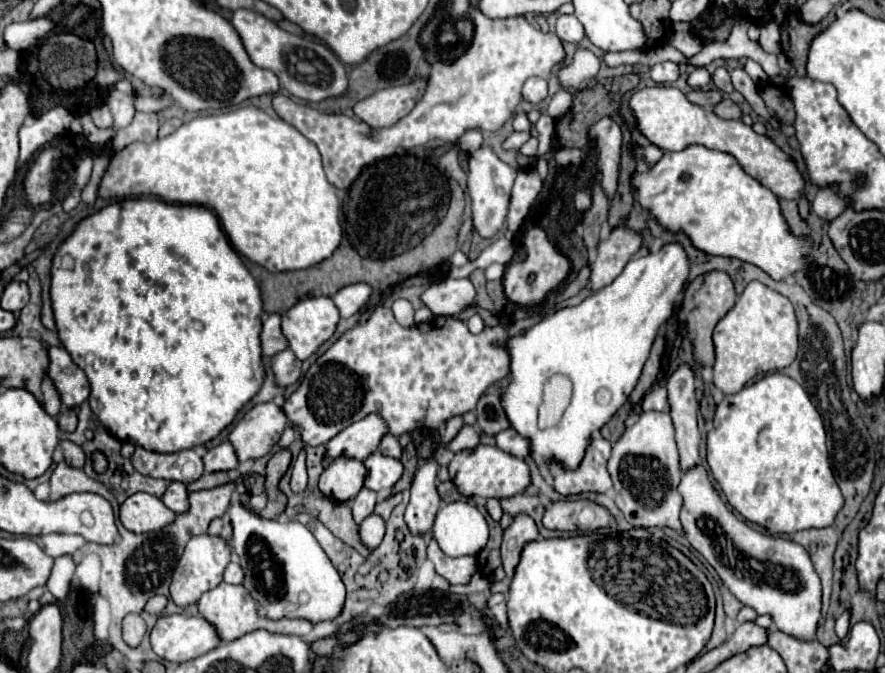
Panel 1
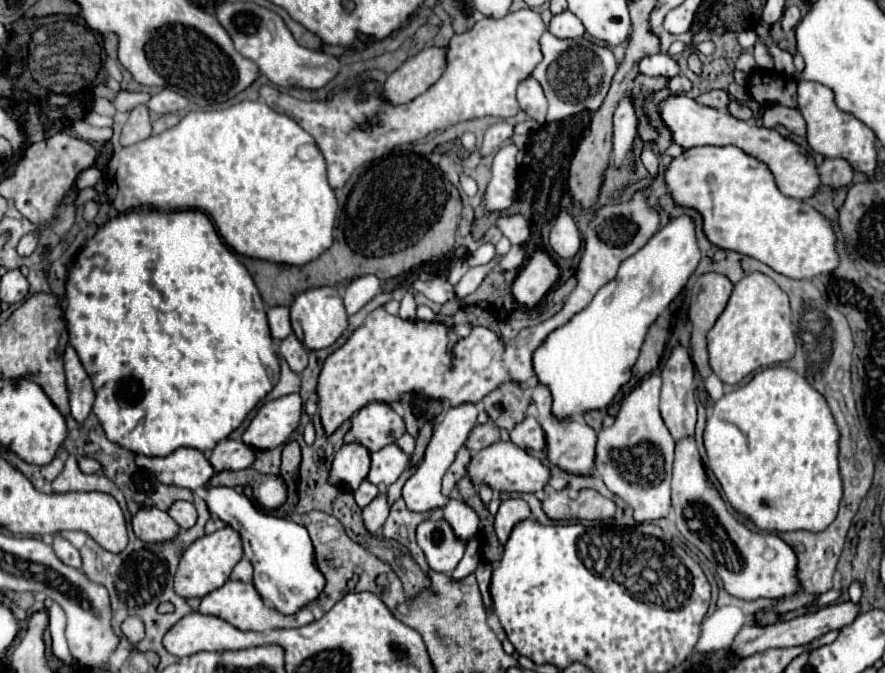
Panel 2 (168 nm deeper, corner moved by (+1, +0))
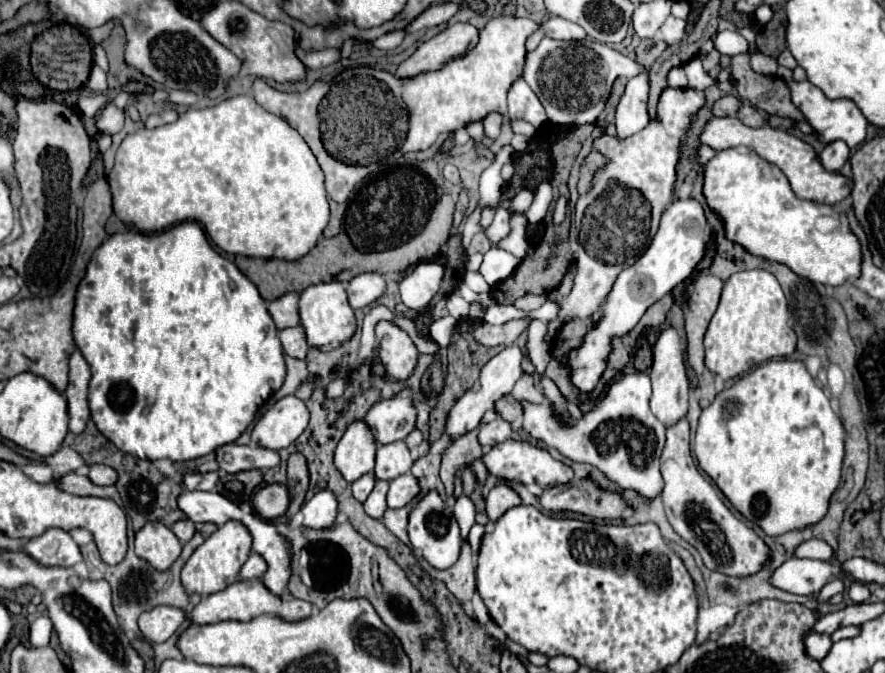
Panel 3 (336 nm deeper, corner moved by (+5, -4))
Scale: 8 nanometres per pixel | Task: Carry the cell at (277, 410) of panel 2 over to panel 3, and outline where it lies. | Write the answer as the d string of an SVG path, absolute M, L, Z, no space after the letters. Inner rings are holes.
M297 395L279 399L267 413L255 423L251 431L251 443L267 447L271 451L289 447L307 427L309 411Z

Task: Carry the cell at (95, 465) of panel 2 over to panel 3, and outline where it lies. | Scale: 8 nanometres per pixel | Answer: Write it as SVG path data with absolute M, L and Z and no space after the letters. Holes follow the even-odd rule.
M89 465L89 475L87 475L95 485L113 485L117 481L117 471L107 467L107 465Z

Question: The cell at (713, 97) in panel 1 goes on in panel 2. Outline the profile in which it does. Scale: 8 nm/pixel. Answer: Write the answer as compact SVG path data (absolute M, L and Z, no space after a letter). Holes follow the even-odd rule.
M709 91L709 93L703 93L701 97L697 97L697 101L701 105L725 111L727 105L729 105L729 93L727 91Z

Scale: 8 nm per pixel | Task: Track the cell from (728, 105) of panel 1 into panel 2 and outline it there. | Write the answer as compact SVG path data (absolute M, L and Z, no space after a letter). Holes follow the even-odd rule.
M731 99L731 103L729 103L729 113L737 119L743 119L743 121L749 121L753 117L753 111L745 103L735 101L735 99Z

